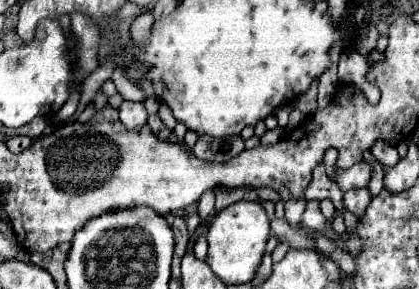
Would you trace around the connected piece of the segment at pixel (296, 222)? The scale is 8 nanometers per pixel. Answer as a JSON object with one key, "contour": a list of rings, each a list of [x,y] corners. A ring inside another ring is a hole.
{"contour":[[[292,197],[292,199],[286,201],[286,219],[288,219],[292,229],[304,229],[300,225],[300,217],[304,213],[304,207],[306,207],[306,199],[304,197],[300,197],[300,199]]]}

